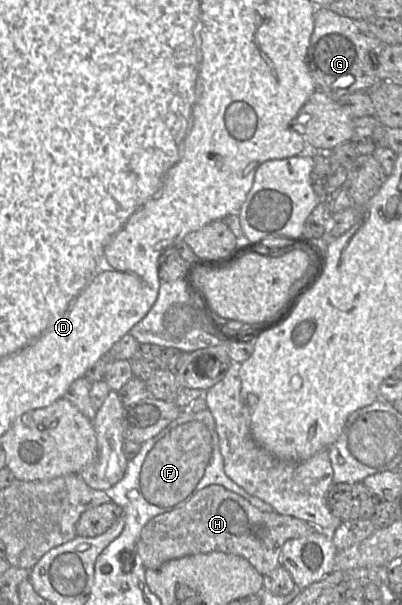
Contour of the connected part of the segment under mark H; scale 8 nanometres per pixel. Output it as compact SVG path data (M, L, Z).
M209 485L199 490L184 506L149 520L138 536L135 553L145 569L157 569L163 563L194 554L213 551L234 554L246 559L262 576L280 566L282 546L289 539L307 536L315 527L305 520L274 512L263 512L242 496L226 489L222 485Z

